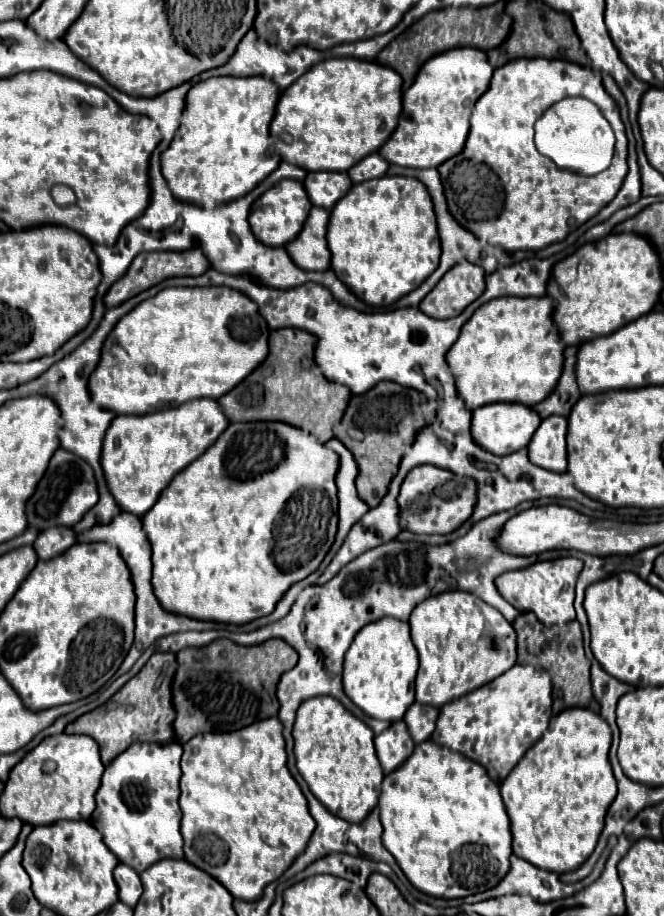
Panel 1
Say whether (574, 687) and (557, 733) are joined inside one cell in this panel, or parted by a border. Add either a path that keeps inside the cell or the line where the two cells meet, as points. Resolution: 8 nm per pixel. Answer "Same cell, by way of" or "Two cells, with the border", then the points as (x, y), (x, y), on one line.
Two cells, with the border (559, 713), (571, 707), (584, 707), (589, 708), (591, 709), (591, 711), (600, 714)

